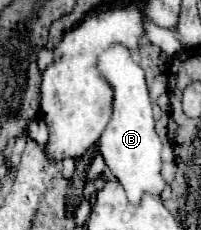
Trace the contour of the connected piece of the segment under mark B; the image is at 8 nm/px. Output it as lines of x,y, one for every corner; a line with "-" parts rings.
111,44
97,58
97,72
113,90
113,112
107,128
99,138
99,152
103,154
111,172
123,184
129,202
137,204
145,192
159,196
165,188
165,180
161,176
161,140
155,132
145,72
135,60
133,50
121,44

